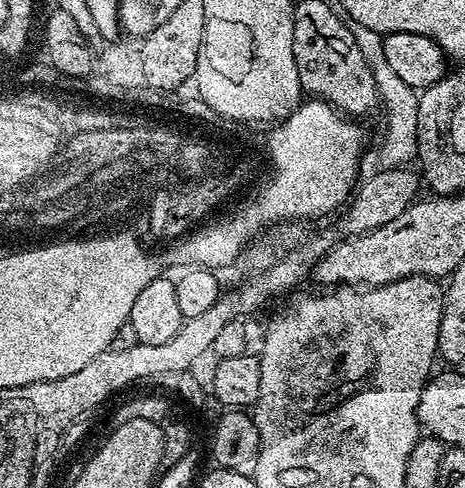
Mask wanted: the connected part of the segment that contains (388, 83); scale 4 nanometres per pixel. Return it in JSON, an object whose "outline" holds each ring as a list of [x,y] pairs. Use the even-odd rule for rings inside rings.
{"outline":[[[349,22],[349,31],[356,41],[356,47],[363,54],[364,63],[368,65],[373,74],[374,83],[378,87],[381,97],[382,109],[386,111],[386,133],[384,143],[380,149],[379,166],[385,169],[398,169],[409,166],[418,154],[418,129],[419,129],[419,92],[408,85],[392,69],[384,54],[384,37],[378,31],[370,30],[367,26]]]}

